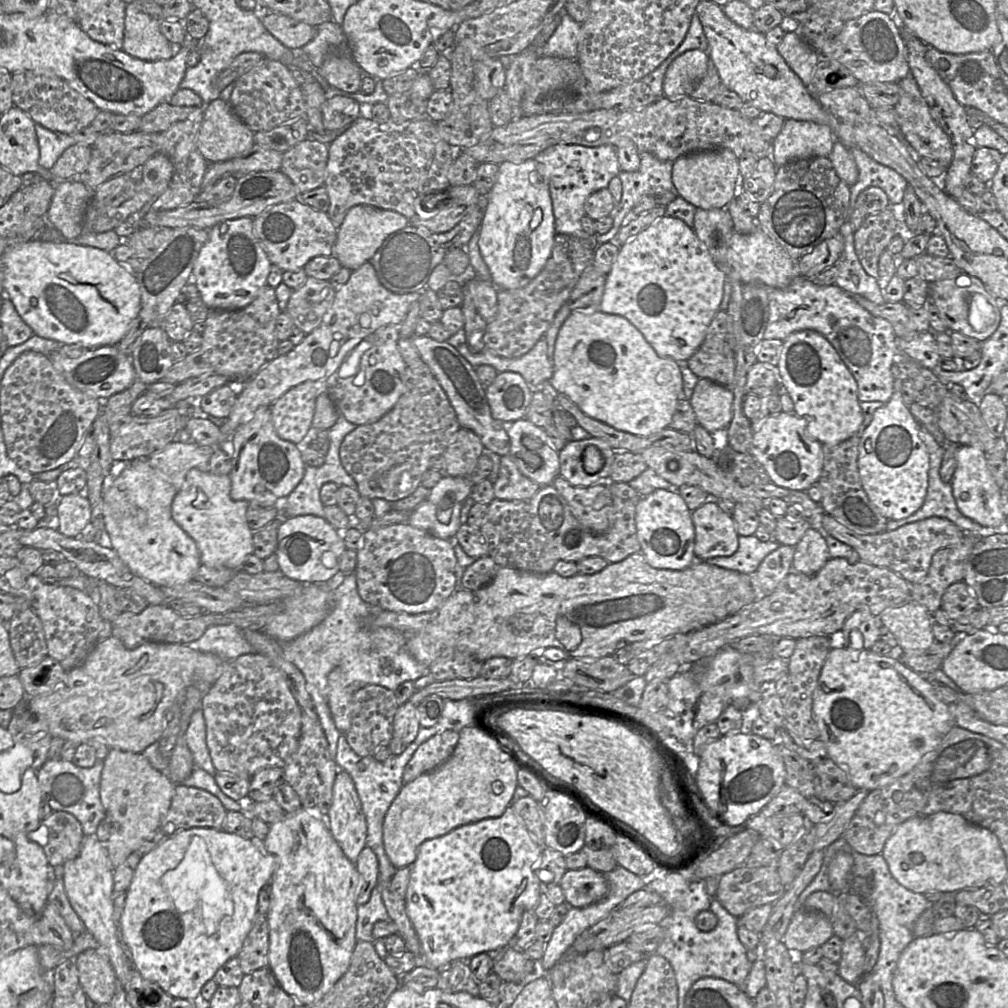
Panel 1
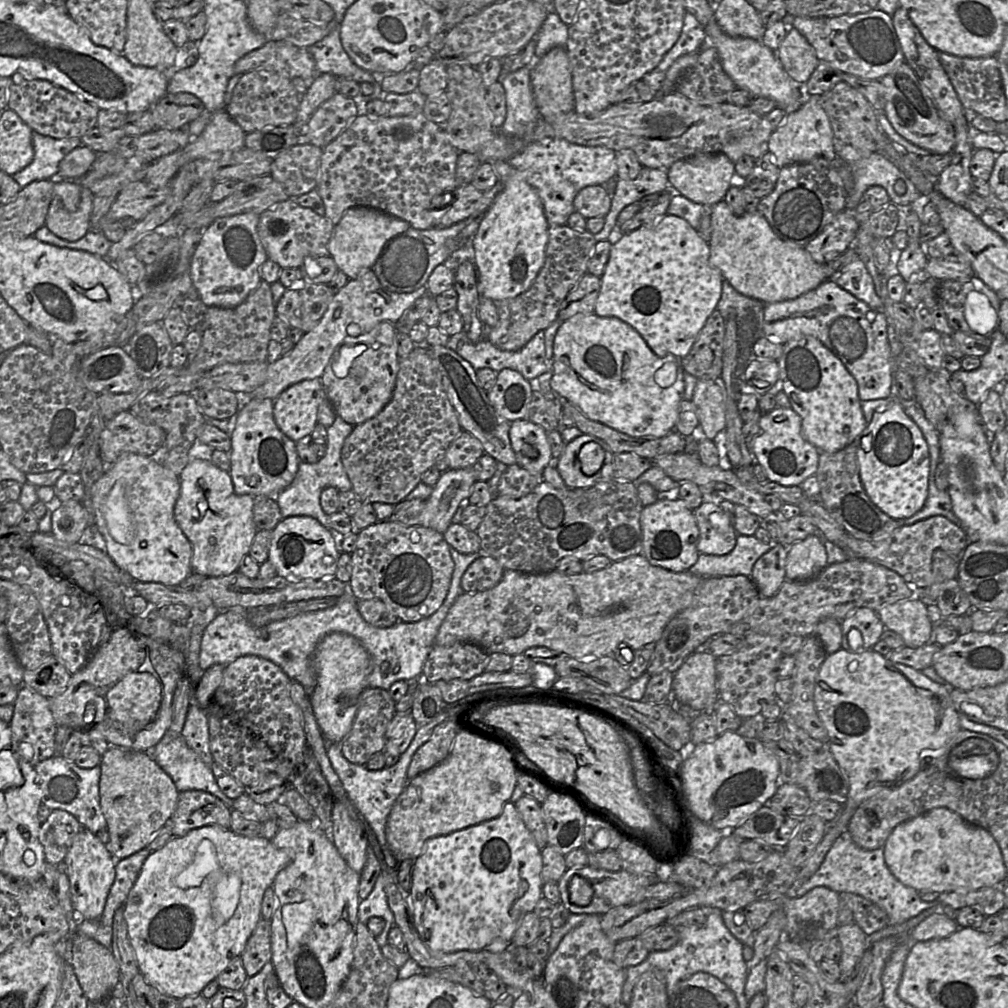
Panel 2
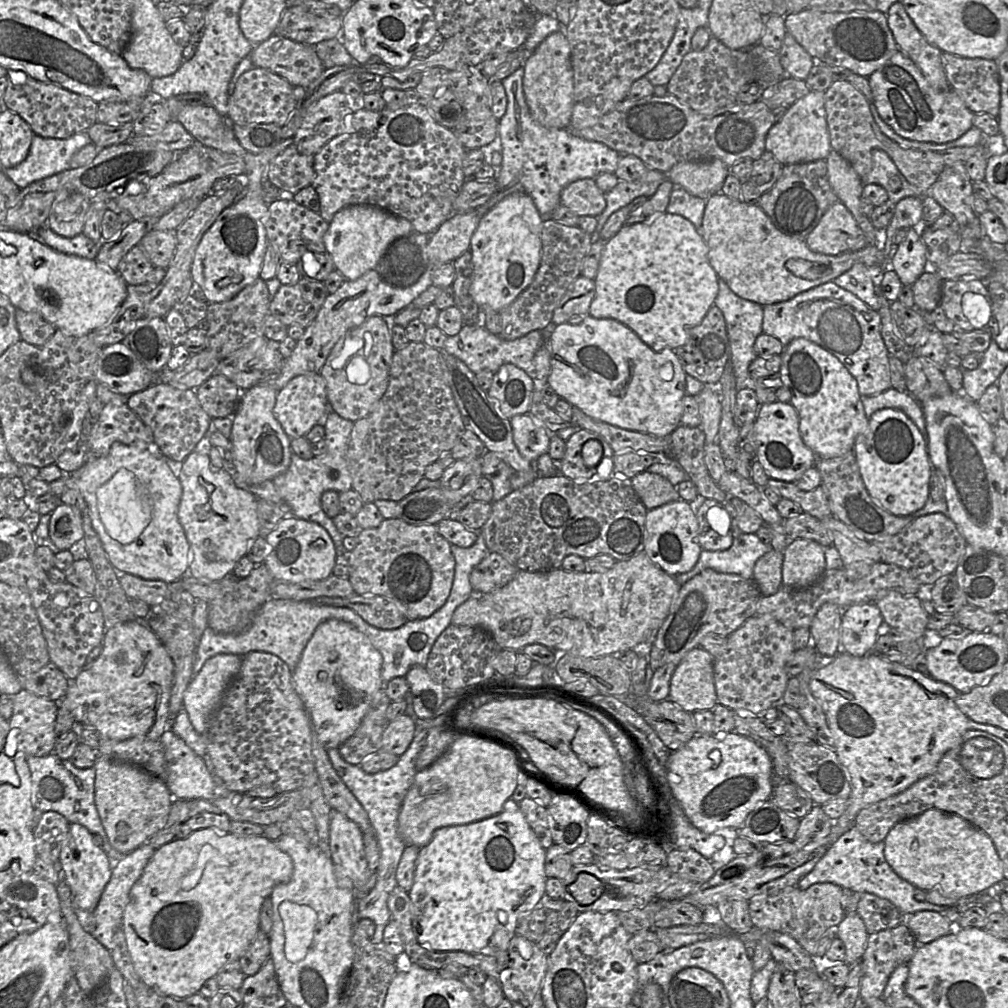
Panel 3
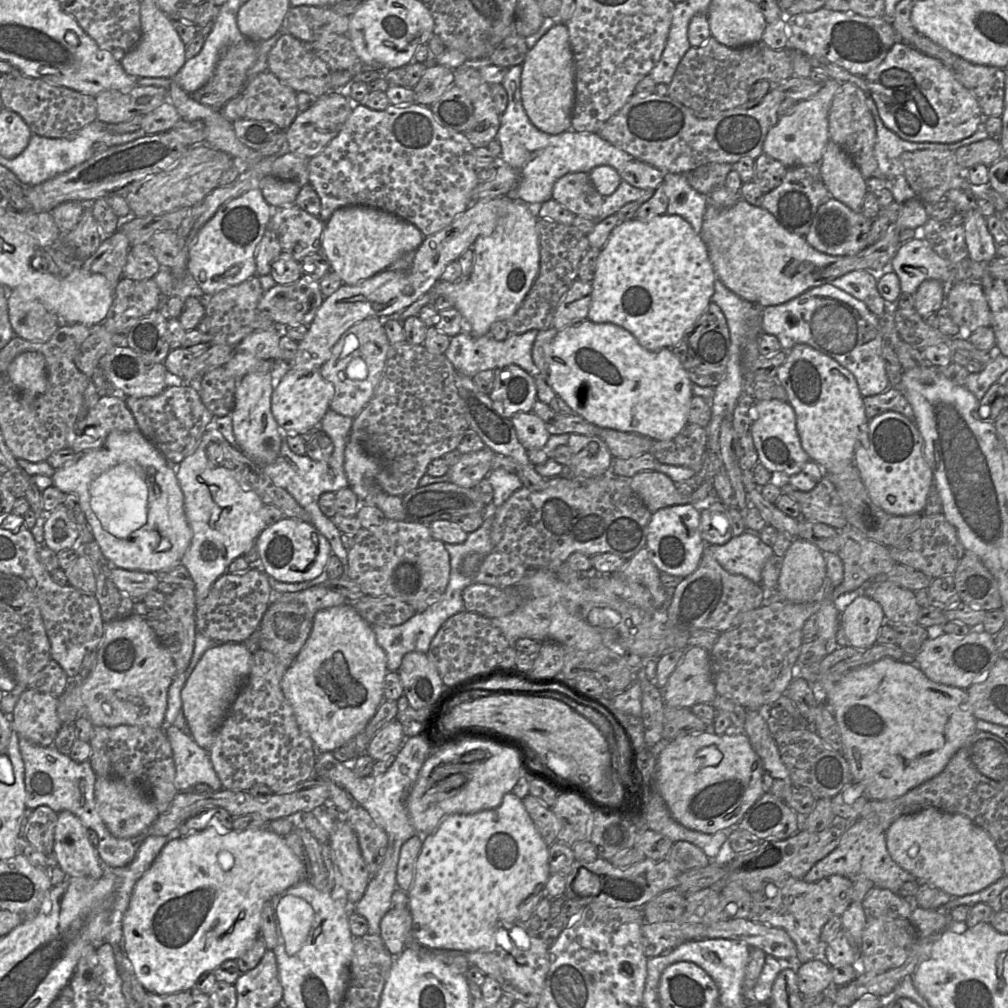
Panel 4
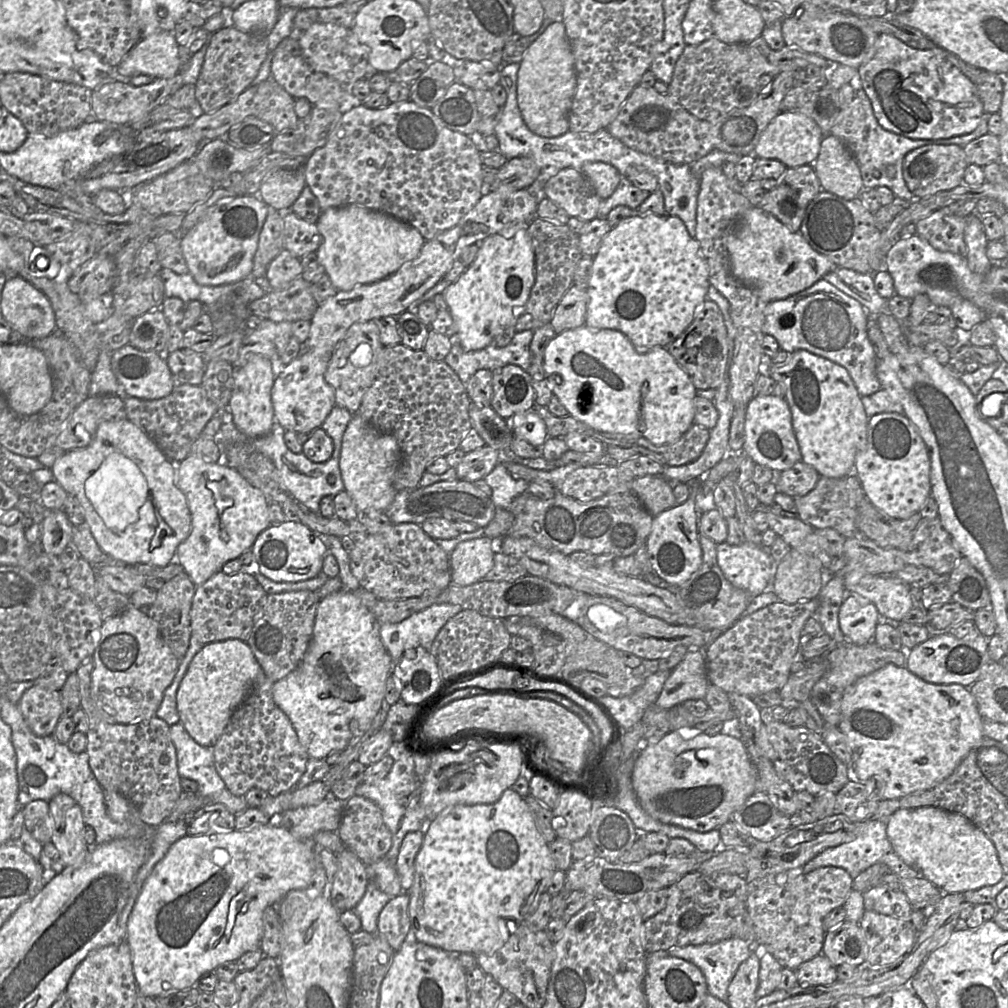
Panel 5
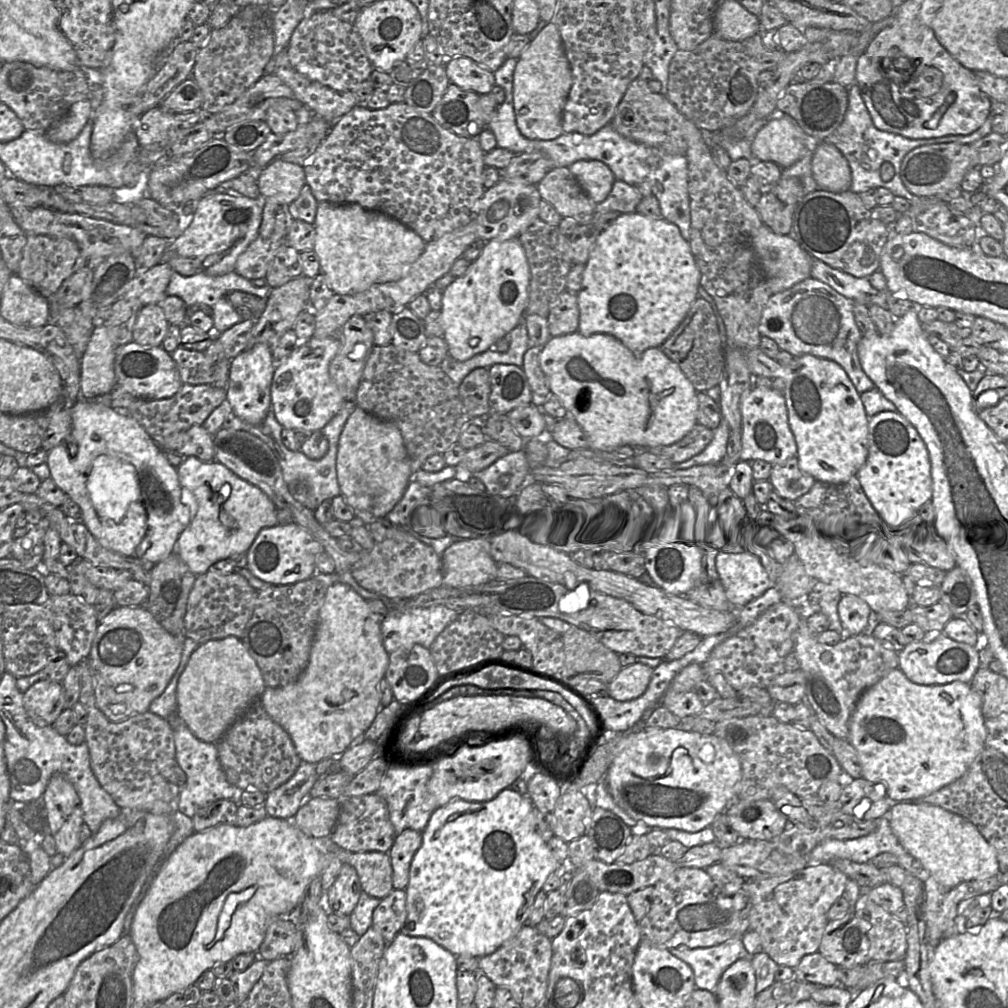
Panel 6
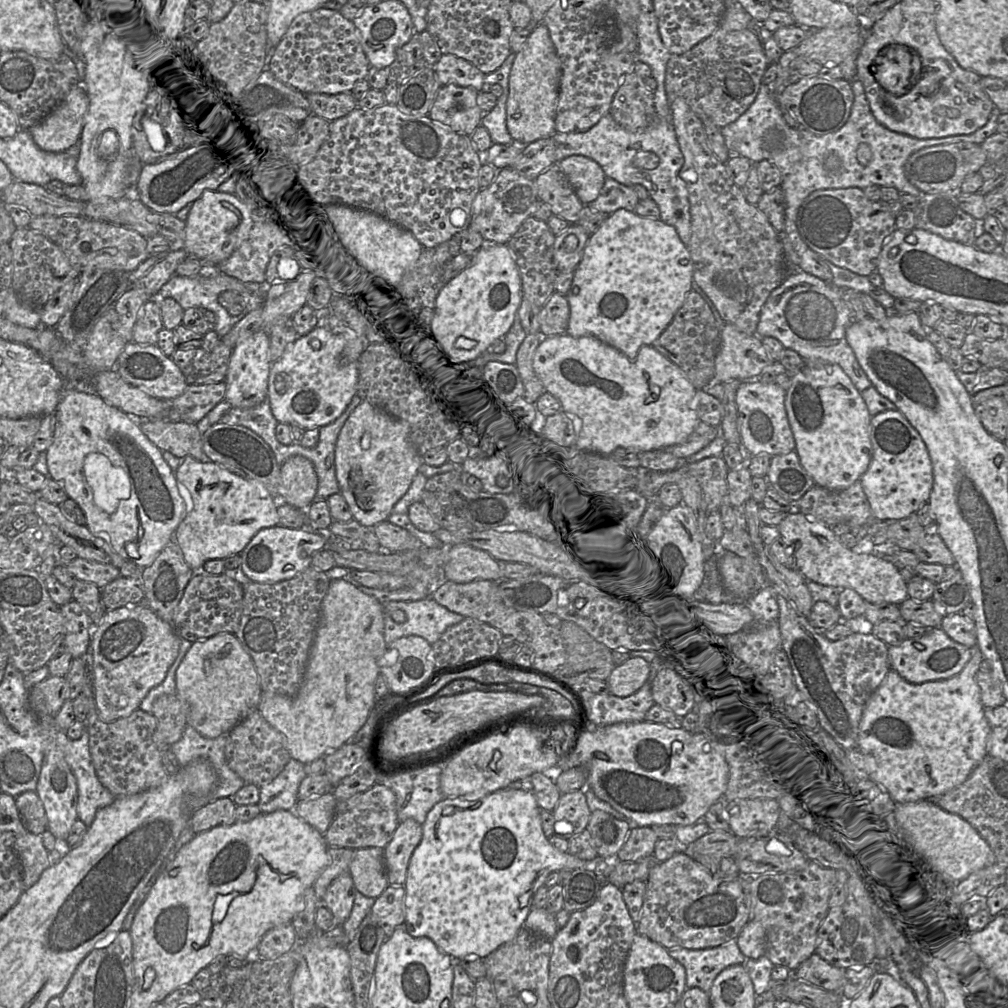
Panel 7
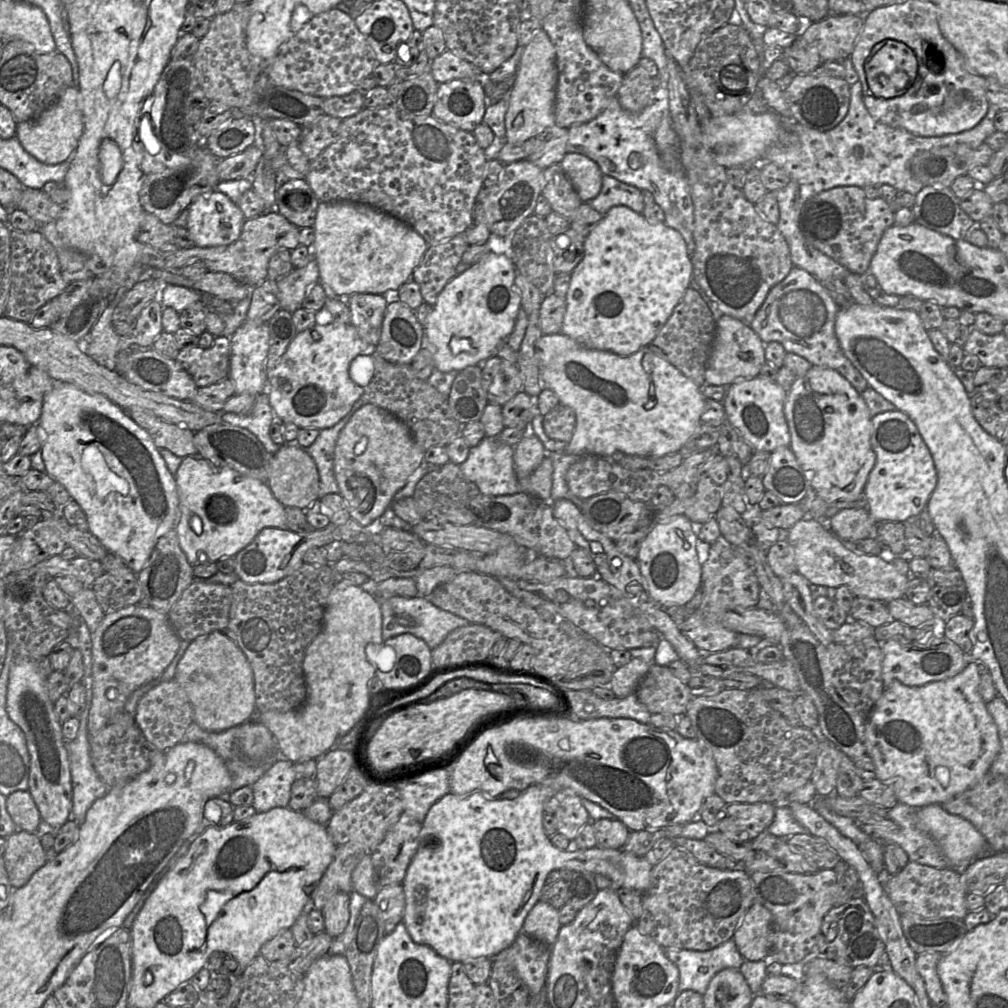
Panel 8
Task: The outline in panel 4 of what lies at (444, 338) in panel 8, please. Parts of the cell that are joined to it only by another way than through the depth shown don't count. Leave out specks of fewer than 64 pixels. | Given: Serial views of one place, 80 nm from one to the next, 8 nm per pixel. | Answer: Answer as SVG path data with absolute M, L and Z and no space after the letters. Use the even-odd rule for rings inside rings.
M514 200L507 213L497 222L488 236L478 237L473 245L473 268L467 280L457 282L438 281L428 292L432 303L438 296L447 297L452 308L462 315L465 326L474 337L489 332L496 321L505 321L520 307L539 272L539 237L537 217L527 203Z

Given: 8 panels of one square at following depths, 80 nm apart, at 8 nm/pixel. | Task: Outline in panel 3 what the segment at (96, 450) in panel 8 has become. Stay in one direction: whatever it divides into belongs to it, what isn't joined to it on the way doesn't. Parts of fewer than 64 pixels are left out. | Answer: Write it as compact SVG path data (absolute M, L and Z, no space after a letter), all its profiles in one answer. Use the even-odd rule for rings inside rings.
M114 442L106 456L91 457L89 455L80 469L72 473L64 473L63 477L49 483L49 493L57 497L60 497L67 488L75 488L82 494L88 508L93 529L97 532L110 563L118 573L128 573L145 580L162 580L167 584L181 580L191 563L191 548L178 518L178 509L182 498L182 486L178 478L178 464L174 464L171 460L168 460L167 463L166 458L159 452L155 452L153 447L137 448L120 442Z

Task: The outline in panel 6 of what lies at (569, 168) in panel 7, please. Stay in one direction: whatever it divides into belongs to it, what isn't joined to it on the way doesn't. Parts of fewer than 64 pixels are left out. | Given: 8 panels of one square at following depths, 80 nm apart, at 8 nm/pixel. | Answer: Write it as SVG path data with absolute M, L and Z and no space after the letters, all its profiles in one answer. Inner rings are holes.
M579 160L568 168L595 203L600 203L608 197L616 180L611 169L599 160Z

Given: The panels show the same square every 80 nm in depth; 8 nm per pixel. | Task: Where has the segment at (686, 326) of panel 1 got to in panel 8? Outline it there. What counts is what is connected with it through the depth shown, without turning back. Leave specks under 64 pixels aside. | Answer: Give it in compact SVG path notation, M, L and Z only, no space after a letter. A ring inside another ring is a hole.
M626 206L612 207L590 232L584 241L584 256L571 273L571 281L565 296L566 312L561 333L572 338L578 344L589 349L609 350L622 356L636 353L646 347L665 325L674 308L682 299L692 278L692 261L688 255L685 241L681 234L664 223L651 224L641 214L635 213Z

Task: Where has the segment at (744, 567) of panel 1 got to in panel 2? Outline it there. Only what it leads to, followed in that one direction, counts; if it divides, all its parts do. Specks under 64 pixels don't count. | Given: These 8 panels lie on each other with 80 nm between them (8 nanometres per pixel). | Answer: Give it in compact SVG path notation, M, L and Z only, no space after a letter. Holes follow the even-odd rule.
M737 535L734 549L725 555L700 553L688 571L700 577L737 576L750 577L757 559L771 550L776 543L763 543L754 535Z

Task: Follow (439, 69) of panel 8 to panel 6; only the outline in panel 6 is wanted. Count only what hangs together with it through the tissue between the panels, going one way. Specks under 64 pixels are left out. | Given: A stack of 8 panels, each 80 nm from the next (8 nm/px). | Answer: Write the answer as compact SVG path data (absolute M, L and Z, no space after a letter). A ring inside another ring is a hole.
M447 58L444 67L450 83L463 90L481 95L490 93L496 85L494 72L483 68L470 58Z

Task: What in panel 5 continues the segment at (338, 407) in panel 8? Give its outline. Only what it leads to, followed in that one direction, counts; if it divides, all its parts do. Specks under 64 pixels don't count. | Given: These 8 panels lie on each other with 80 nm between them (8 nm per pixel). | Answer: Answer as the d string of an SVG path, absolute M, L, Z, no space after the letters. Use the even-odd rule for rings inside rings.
M302 352L286 366L279 368L272 388L275 420L285 430L296 433L321 427L335 406L334 389L326 382L325 372L332 353Z

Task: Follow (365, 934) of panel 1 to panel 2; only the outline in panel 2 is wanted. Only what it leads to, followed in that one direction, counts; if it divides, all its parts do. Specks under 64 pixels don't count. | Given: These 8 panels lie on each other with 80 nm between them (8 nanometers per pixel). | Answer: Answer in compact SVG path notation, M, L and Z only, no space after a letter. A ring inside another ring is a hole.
M379 875L376 883L364 900L360 900L357 911L357 924L366 925L371 917L382 918L385 922L383 931L375 937L378 946L387 944L387 936L393 926L395 926L394 916L389 908L385 893L384 878Z

